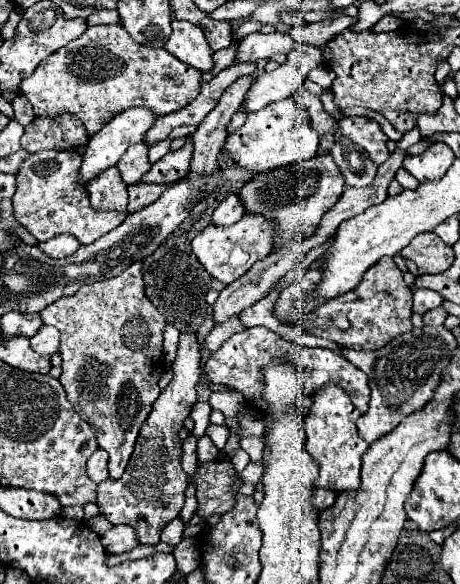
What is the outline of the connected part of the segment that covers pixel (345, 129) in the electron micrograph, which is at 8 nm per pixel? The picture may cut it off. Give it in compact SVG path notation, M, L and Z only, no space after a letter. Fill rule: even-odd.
M343 117L337 123L339 133L349 137L353 143L361 145L369 157L379 165L385 161L385 155L389 155L385 141L387 135L381 131L381 127L367 117Z

